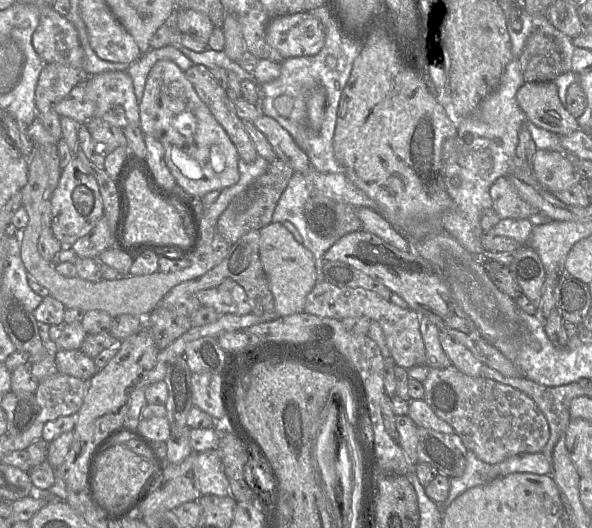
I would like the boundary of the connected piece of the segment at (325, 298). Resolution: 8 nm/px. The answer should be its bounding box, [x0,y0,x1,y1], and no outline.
[304,279,425,369]

